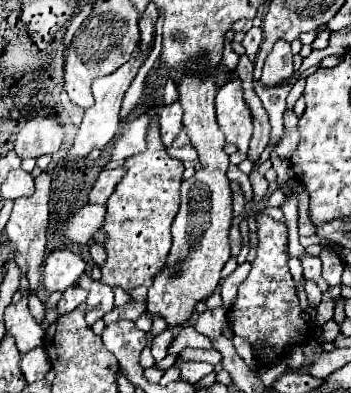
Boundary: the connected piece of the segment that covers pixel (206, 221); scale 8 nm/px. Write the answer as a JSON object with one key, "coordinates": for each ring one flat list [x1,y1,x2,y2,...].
{"coordinates":[[189,74,181,78,179,102,183,106,183,128,191,136,199,152,201,168,181,184,181,208,172,223,172,246,163,272,155,276,147,294,147,312,159,314,169,326,187,322,195,304,211,296,221,280,221,270,231,256,229,228,231,228,231,188,227,178,229,156,223,152,225,136,215,120,217,86,205,74]]}

